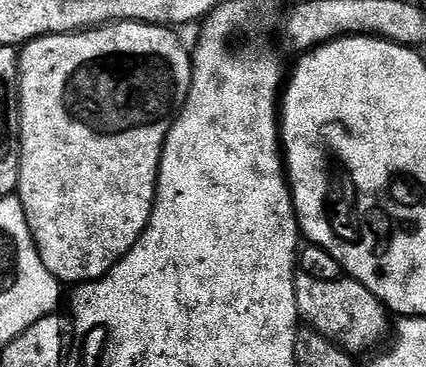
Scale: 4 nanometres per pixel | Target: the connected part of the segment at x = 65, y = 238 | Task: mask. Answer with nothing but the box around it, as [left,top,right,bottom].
[18,22,192,284]

